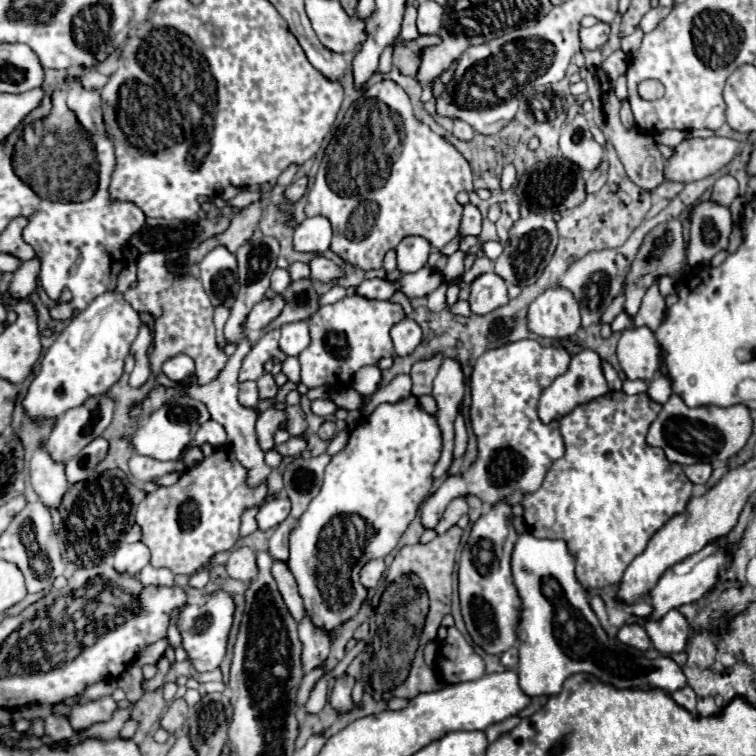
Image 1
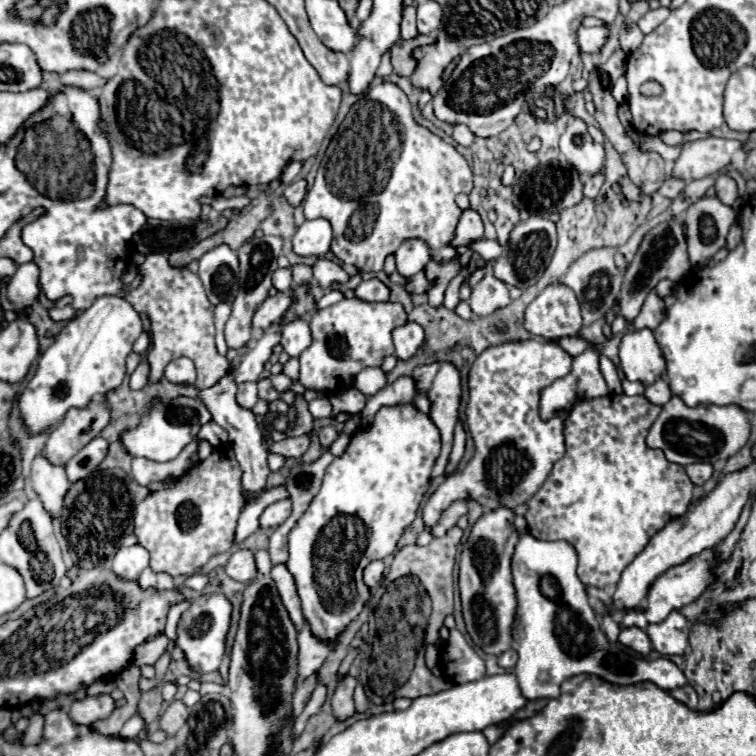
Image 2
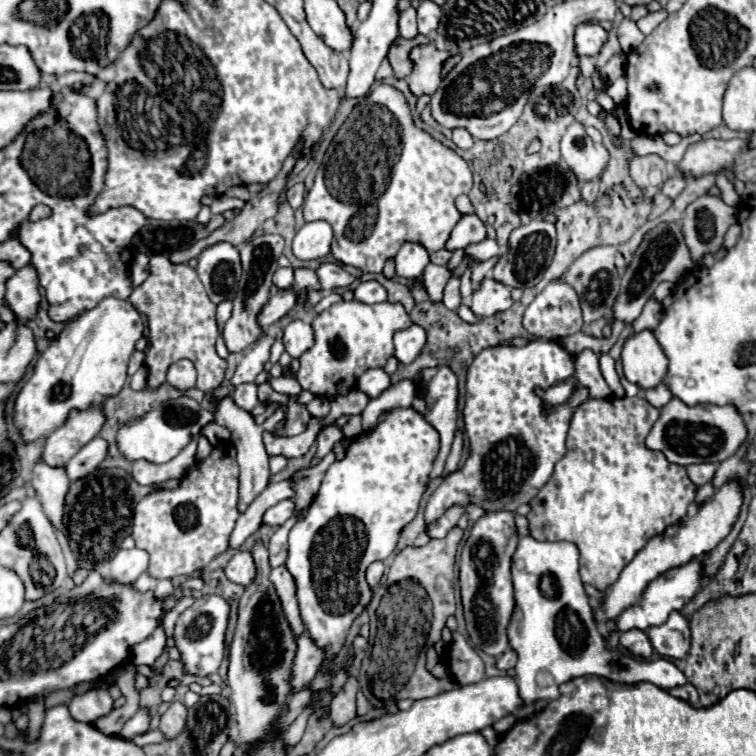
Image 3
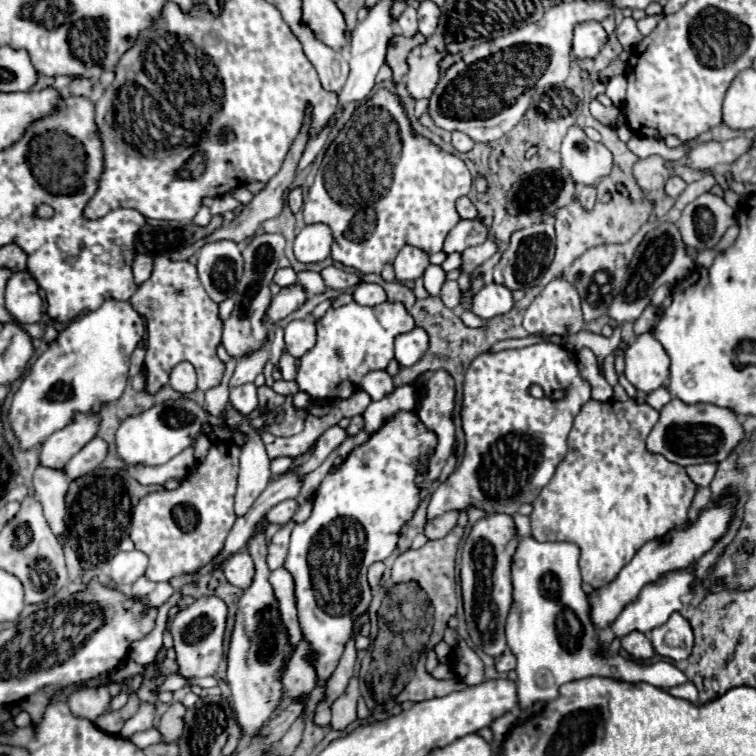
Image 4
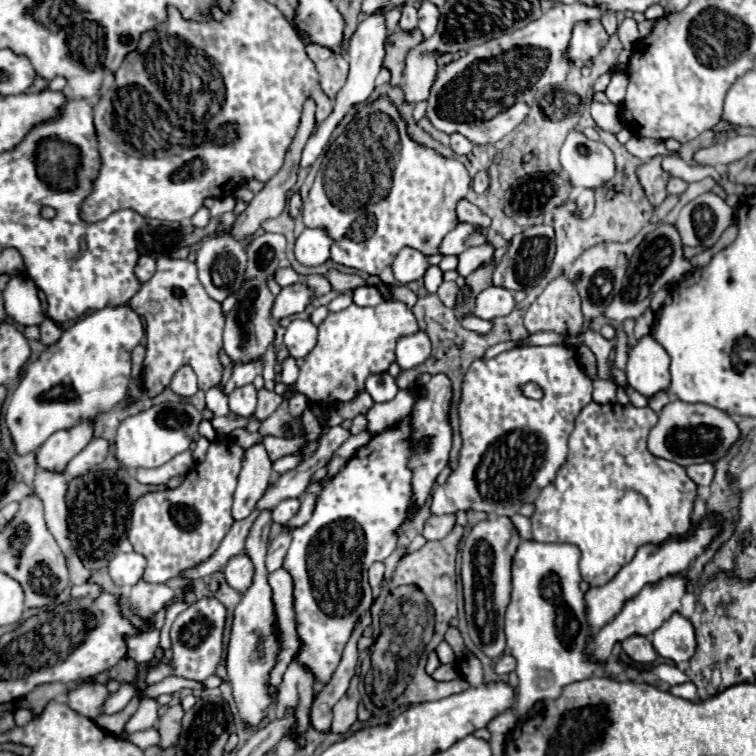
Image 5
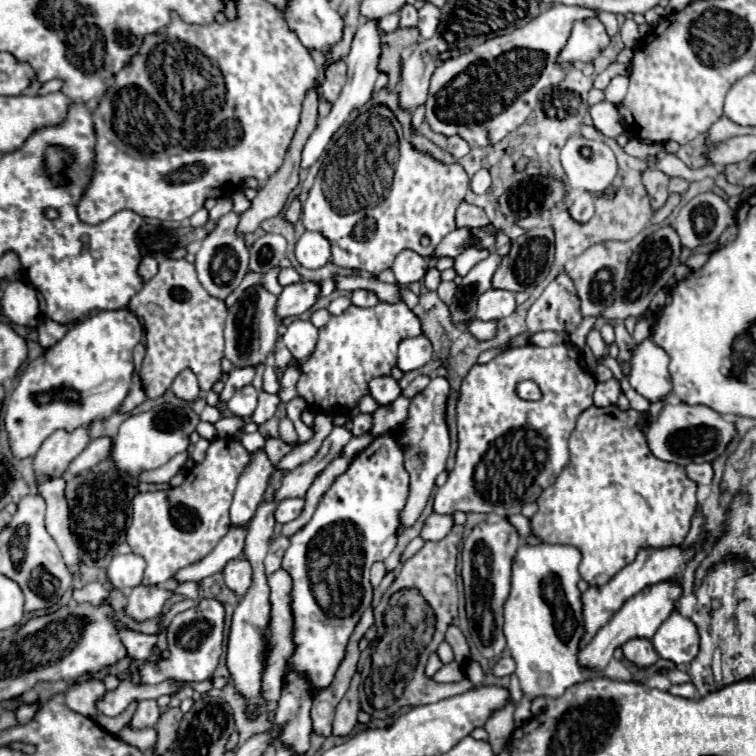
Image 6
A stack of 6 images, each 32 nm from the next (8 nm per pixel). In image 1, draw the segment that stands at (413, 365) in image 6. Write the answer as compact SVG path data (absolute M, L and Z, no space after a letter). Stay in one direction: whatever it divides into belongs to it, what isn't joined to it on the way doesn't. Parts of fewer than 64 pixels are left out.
M406 318L392 328L390 336L392 336L392 342L394 342L396 354L398 356L408 356L422 342L422 328L414 320Z

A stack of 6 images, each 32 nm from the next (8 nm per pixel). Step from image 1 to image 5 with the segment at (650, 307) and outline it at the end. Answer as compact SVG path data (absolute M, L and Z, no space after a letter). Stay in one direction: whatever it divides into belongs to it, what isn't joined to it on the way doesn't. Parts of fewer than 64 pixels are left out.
M652 310L644 312L644 314L636 320L636 328L634 328L634 336L636 336L636 340L640 340L640 338L644 338L644 336L650 334L650 330L652 330L652 322L654 322L654 320L656 320L656 314L654 314Z

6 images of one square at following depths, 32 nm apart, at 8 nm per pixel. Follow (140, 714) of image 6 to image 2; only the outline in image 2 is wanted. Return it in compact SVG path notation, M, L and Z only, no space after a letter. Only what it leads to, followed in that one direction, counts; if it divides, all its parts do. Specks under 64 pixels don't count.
M136 714L136 716L132 716L126 724L124 724L124 728L122 728L122 732L120 732L120 736L122 738L136 738L142 730L146 728L146 722L144 722L144 718L140 716L140 714Z

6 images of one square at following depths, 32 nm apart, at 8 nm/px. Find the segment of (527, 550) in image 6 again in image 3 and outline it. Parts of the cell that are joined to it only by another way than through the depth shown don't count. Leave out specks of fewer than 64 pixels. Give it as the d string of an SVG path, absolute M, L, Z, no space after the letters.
M532 536L520 538L520 544L512 556L512 582L514 582L514 612L508 624L508 642L512 650L518 654L516 664L516 684L524 706L536 700L556 700L560 696L560 684L580 678L580 676L602 676L612 682L622 684L636 684L636 682L650 682L658 688L670 690L674 686L682 686L688 682L682 670L678 670L670 660L640 660L632 658L632 654L624 648L610 650L606 640L602 638L598 624L592 616L592 606L584 592L580 572L578 572L578 548L572 542L538 542Z

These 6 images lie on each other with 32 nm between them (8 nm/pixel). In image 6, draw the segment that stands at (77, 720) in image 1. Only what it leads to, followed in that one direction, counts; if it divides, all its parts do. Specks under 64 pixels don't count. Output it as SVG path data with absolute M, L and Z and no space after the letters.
M88 678L88 680L70 684L64 694L64 702L74 712L96 718L96 700L100 700L100 696L104 696L104 692L106 692L106 688L104 688L102 680Z

